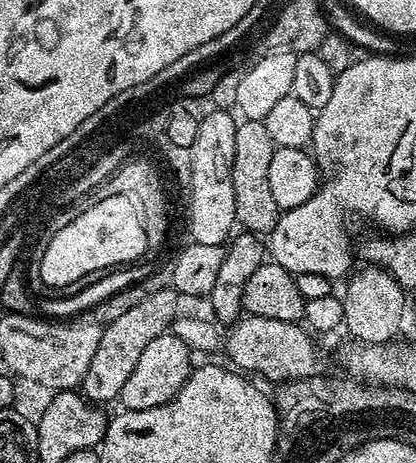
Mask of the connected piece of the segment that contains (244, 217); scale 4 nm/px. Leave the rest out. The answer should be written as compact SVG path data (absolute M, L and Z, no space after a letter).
M243 122L235 128L235 160L231 164L231 184L235 188L236 225L258 236L273 233L283 211L277 207L269 187L269 165L274 152L273 141L264 122Z

